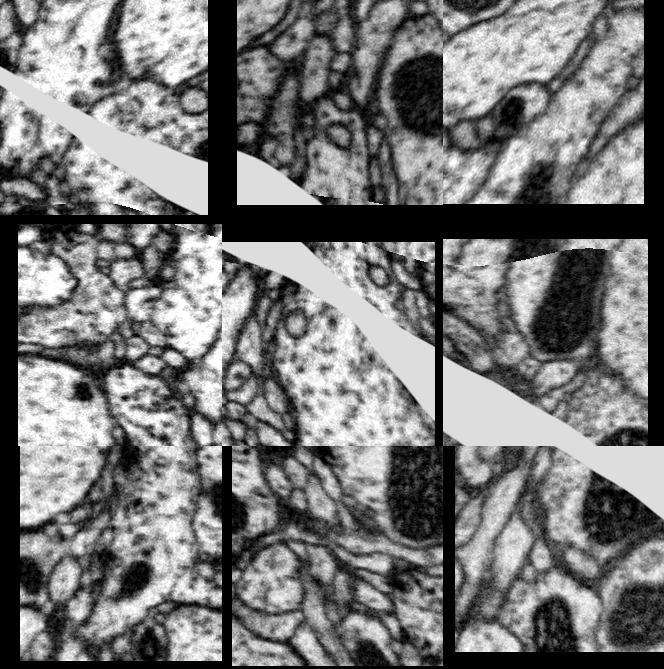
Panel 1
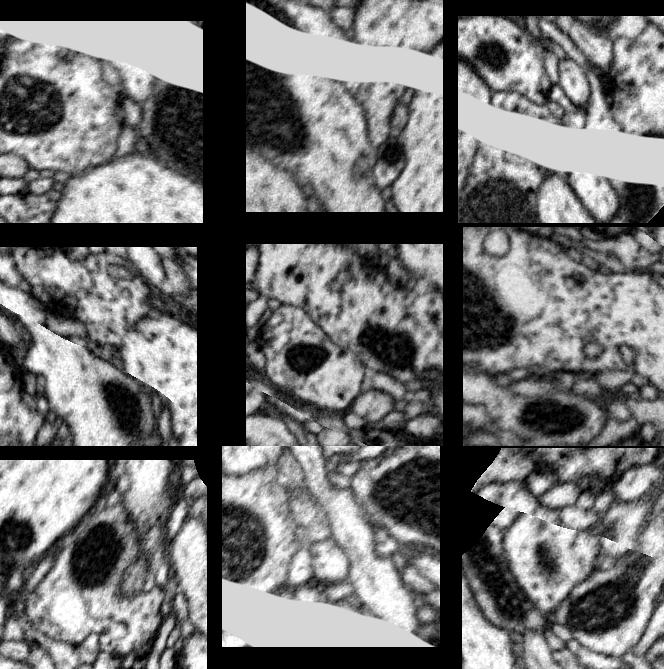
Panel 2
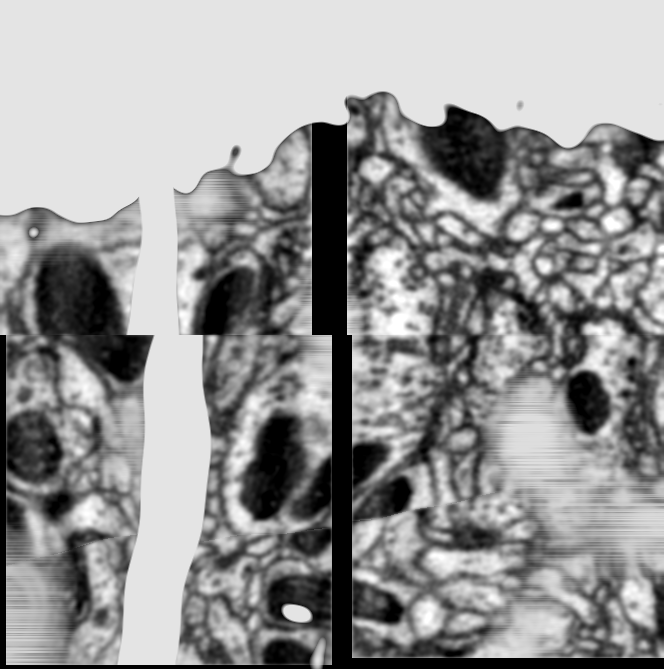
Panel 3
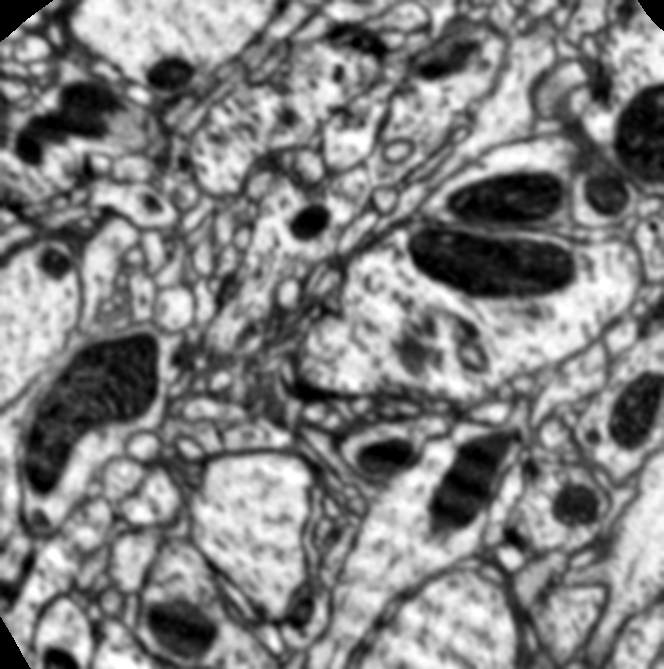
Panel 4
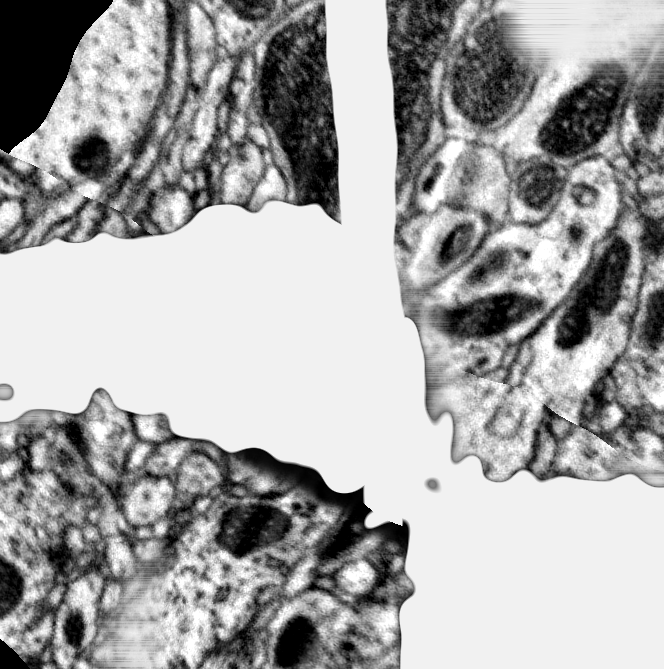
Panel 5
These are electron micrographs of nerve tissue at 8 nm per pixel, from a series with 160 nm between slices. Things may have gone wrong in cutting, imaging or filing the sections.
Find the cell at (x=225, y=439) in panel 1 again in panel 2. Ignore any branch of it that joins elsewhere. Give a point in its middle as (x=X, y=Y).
(x=373, y=405)

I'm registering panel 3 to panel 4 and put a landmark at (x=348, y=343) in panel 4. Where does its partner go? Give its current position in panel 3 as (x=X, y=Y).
(x=384, y=335)

